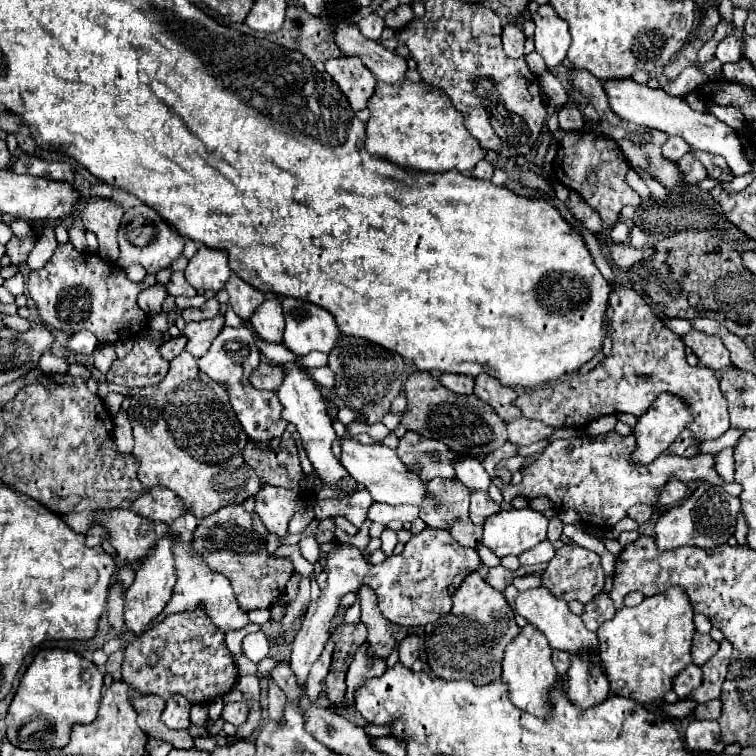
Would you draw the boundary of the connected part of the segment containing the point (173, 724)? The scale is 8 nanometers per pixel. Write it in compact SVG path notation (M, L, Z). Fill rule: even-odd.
M171 696L167 700L167 706L165 706L165 712L161 716L161 720L169 726L169 728L175 728L175 730L181 730L181 728L189 728L191 726L191 720L189 720L189 700L183 698L183 696Z

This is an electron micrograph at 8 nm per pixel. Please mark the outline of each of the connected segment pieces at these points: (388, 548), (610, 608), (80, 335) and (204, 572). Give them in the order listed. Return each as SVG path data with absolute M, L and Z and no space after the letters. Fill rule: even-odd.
M385 528L383 530L383 534L381 534L381 540L383 540L383 552L385 552L385 556L389 558L391 554L393 554L393 548L397 546L397 536L395 536L395 532L391 530L391 528Z
M601 592L601 596L595 596L595 600L587 602L585 608L583 608L583 614L581 614L585 626L587 626L589 630L593 630L593 632L595 632L603 622L611 620L613 616L615 616L615 606L611 604L611 598L609 598L605 592Z
M77 332L69 338L67 342L67 350L69 354L75 354L75 356L85 356L85 354L93 354L97 346L97 338L91 334L91 332Z
M167 530L167 536L171 538L173 542L173 556L175 556L175 570L177 570L177 584L175 584L175 590L173 590L173 598L171 602L167 604L167 608L163 610L161 618L165 618L167 614L173 614L173 612L181 612L181 610L193 610L195 606L199 606L199 602L205 606L207 614L211 616L213 624L217 628L221 628L223 632L227 630L237 630L241 626L247 626L251 620L247 616L245 610L239 608L237 600L235 600L235 594L231 590L231 584L229 580L219 574L219 572L213 572L207 568L205 560L193 550L193 544L191 542L185 542L181 540L179 534L175 534L173 530Z

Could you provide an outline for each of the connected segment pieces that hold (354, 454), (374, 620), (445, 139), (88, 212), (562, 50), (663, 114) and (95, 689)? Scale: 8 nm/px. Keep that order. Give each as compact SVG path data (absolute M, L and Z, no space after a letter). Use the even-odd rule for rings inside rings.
M341 440L341 448L343 448L343 462L341 462L343 468L347 468L347 472L369 490L375 502L385 502L391 506L397 504L423 506L423 502L429 498L427 484L419 478L417 472L413 472L399 460L393 448L387 448L383 444L363 446L357 440Z
M361 588L359 590L361 598L361 622L367 626L369 636L369 656L373 658L387 658L393 648L409 634L417 634L419 628L399 628L397 624L387 622L383 614L377 608L377 598L371 588Z
M403 80L401 84L377 84L367 104L371 116L367 122L367 152L387 158L409 170L419 172L443 172L459 170L469 174L479 160L485 158L481 144L467 132L463 114L451 104L451 98L425 82L413 84Z
M89 198L79 214L85 230L95 232L99 238L99 256L109 262L119 258L117 228L121 224L121 216L121 204L107 198Z
M539 6L533 14L535 22L535 50L545 58L545 64L553 70L565 62L571 36L567 22L549 6Z
M629 78L627 80L611 80L611 82L607 80L607 82L603 82L603 88L609 96L609 104L611 104L613 112L617 116L621 116L623 120L663 130L669 136L681 136L689 146L693 146L697 150L719 154L727 160L727 164L729 164L729 168L733 170L735 176L751 172L753 166L743 156L743 148L741 148L737 132L733 128L729 128L725 122L721 122L719 118L711 116L711 114L701 114L701 112L691 110L681 96L669 96L661 88L653 90L645 84L637 84Z
M47 650L39 654L21 678L17 694L7 712L7 740L23 750L63 748L75 724L91 724L97 716L103 692L103 674L83 656L69 650Z

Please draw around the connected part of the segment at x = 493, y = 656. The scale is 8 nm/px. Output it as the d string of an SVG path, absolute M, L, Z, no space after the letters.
M477 572L469 574L453 594L453 608L435 624L425 626L427 664L437 678L469 680L475 686L501 680L501 660L505 646L519 634L515 612L505 596L491 588Z

